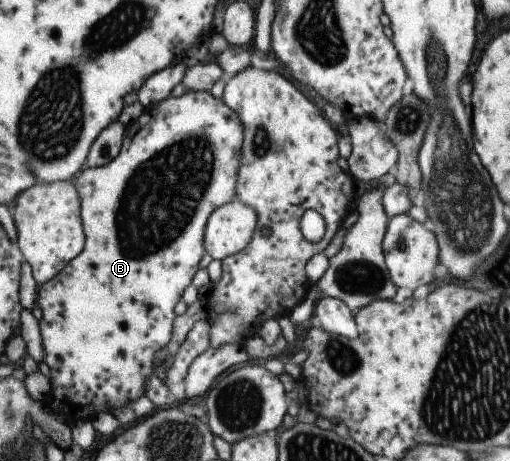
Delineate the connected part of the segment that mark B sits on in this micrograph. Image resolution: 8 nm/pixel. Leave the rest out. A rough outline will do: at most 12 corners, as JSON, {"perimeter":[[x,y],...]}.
{"perimeter":[[144,107],[71,184],[82,251],[37,286],[68,424],[143,394],[242,126]]}

